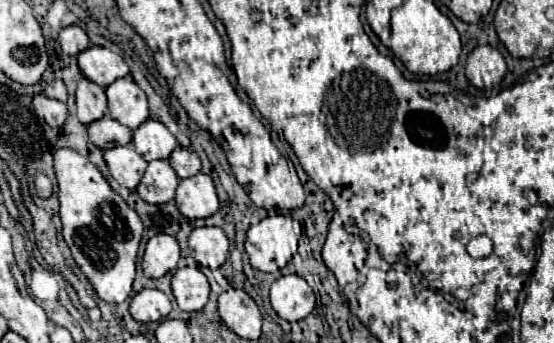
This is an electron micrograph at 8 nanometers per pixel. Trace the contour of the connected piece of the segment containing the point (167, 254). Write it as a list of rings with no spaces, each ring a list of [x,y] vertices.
[[[158,234],[148,240],[142,258],[142,270],[146,278],[162,278],[176,268],[180,260],[180,246],[174,236]]]

